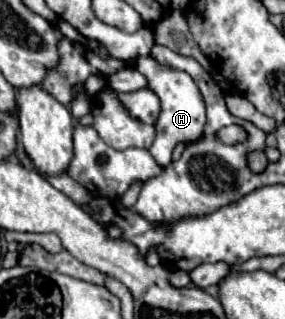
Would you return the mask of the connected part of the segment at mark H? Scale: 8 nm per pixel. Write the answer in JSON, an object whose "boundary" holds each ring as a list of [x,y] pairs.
{"boundary":[[[152,55],[138,57],[136,69],[148,79],[148,87],[158,95],[160,105],[162,105],[160,117],[154,125],[156,127],[156,139],[150,145],[148,151],[160,167],[166,167],[172,161],[172,149],[174,149],[176,143],[180,143],[180,141],[190,143],[190,141],[194,141],[202,135],[202,129],[204,129],[204,123],[206,123],[204,99],[200,95],[200,89],[194,83],[194,79],[188,73],[176,71],[172,67],[164,67],[156,59],[152,59]]]}

